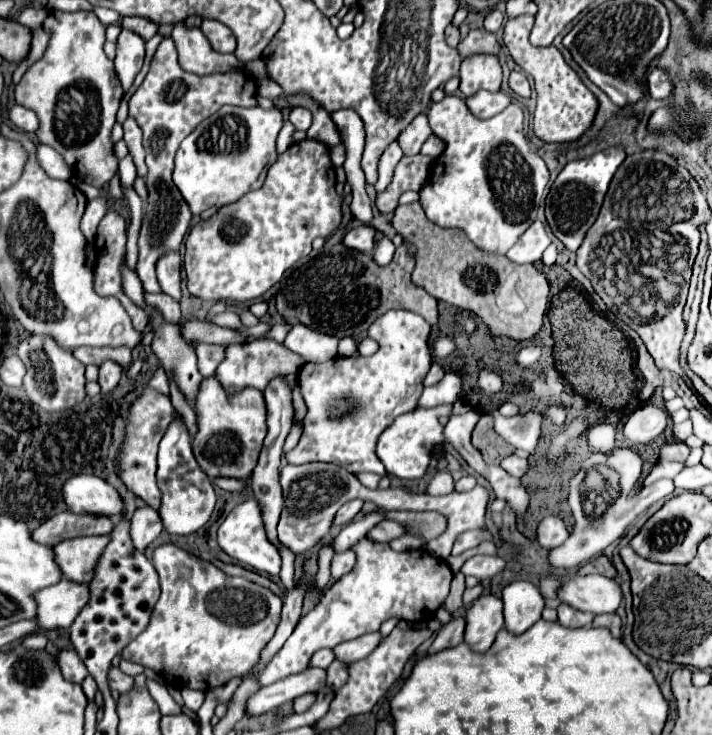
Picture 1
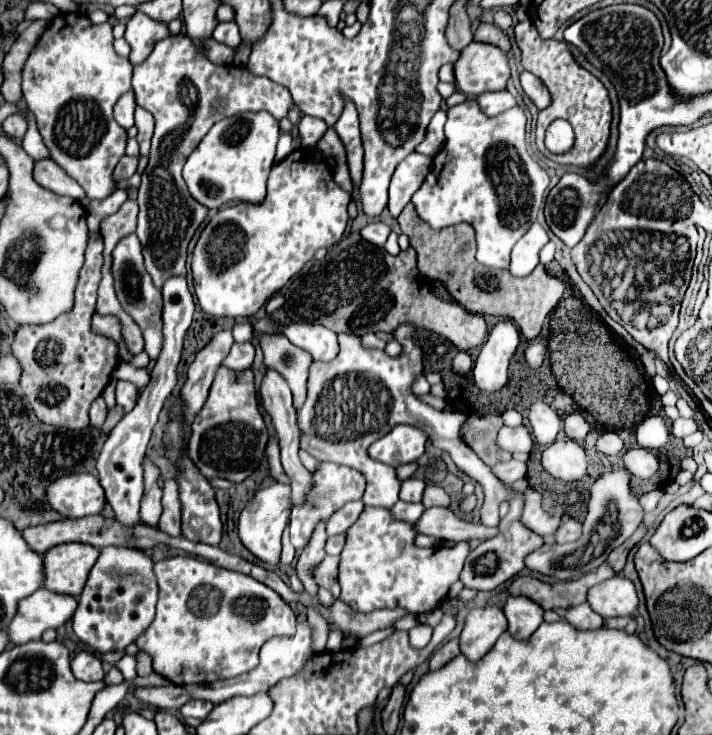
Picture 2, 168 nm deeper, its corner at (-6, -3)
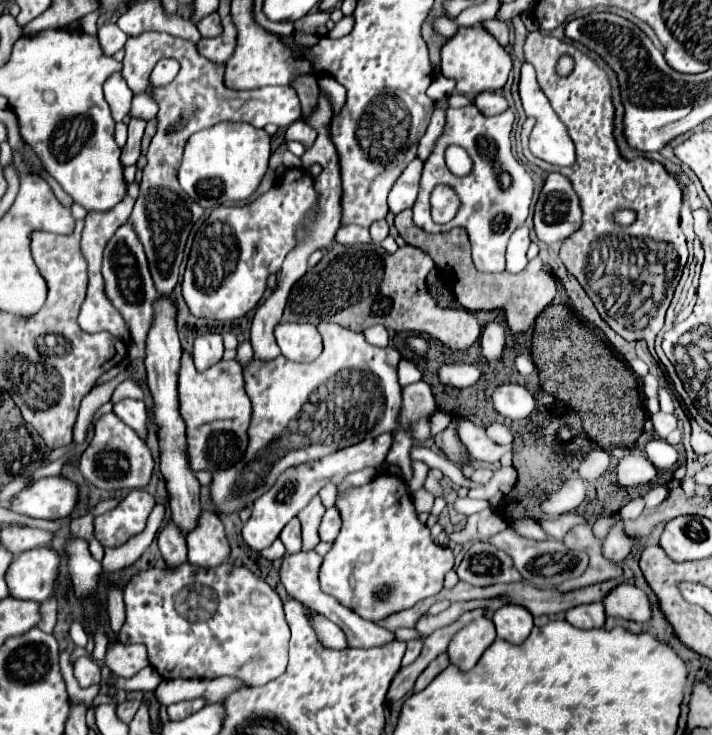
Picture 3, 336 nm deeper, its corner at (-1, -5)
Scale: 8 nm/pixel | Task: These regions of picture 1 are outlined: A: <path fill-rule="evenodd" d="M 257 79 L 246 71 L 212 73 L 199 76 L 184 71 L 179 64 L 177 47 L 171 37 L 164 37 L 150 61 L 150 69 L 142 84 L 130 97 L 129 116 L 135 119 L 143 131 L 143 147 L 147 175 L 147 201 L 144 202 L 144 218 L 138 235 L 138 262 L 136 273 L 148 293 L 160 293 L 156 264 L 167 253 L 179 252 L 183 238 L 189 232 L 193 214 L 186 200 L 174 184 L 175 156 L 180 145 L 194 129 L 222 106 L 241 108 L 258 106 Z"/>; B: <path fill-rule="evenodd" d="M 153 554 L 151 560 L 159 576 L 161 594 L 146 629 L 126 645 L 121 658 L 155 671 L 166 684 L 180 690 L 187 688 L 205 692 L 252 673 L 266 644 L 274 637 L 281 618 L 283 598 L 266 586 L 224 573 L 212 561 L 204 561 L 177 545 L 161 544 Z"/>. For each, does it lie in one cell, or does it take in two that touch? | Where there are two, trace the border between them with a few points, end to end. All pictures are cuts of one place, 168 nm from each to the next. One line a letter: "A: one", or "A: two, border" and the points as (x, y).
A: one
B: one

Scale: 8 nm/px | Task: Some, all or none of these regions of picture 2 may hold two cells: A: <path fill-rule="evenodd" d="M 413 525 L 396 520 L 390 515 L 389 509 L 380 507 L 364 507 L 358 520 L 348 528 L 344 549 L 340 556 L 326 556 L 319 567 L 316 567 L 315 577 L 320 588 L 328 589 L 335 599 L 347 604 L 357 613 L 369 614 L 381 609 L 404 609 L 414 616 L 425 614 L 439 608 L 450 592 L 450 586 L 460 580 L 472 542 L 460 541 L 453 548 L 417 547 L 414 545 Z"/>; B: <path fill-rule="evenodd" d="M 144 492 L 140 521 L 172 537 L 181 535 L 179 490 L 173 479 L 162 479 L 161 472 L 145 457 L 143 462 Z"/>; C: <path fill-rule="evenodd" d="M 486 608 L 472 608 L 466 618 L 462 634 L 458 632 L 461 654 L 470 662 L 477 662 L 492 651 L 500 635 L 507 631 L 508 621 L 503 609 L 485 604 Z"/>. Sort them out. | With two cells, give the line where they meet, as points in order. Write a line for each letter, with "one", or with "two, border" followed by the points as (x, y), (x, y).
A: two, border (340, 556), (337, 572), (337, 581), (340, 586), (339, 598)
B: two, border (162, 479), (160, 481), (162, 510), (157, 526)
C: one

